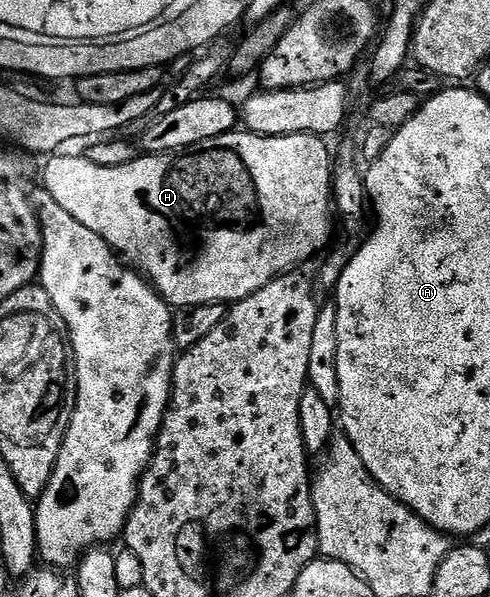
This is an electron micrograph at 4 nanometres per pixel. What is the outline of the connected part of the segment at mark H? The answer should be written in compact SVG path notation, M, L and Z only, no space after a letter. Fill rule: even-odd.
M235 130L220 138L208 138L208 142L188 146L180 152L142 154L124 166L96 166L96 162L87 160L82 154L54 154L47 159L50 161L42 168L40 184L48 190L48 194L52 194L52 198L56 198L56 202L60 202L60 206L64 206L64 210L68 210L68 214L72 214L72 218L76 218L76 222L80 222L80 226L88 226L88 230L100 234L104 242L108 242L115 252L125 257L157 288L167 304L175 309L203 308L205 304L229 306L256 294L256 290L268 286L268 282L272 282L277 276L283 276L284 273L302 266L305 260L312 259L322 247L325 249L331 243L332 163L330 164L330 152L326 149L326 144L327 141L323 137L309 136L307 132L291 136L258 136L255 132Z

